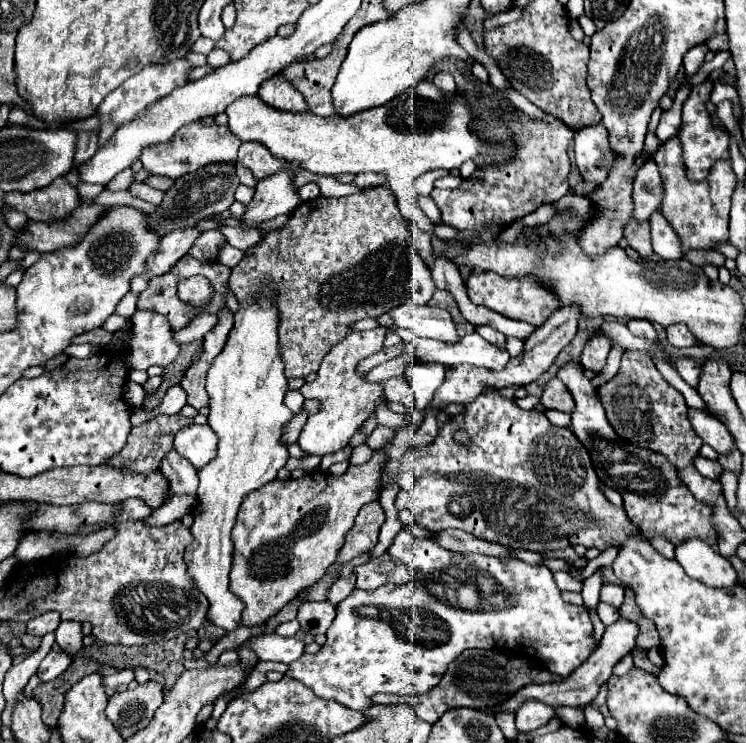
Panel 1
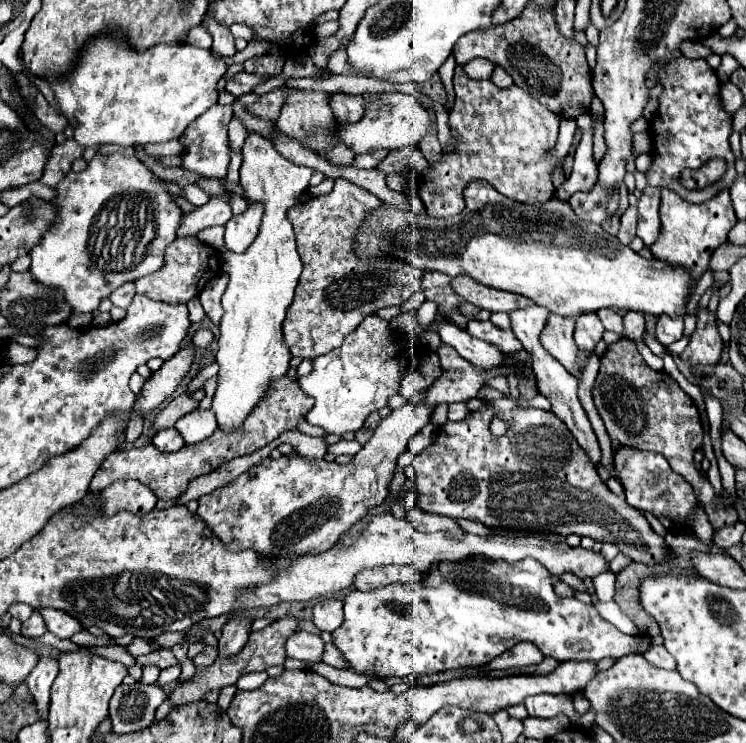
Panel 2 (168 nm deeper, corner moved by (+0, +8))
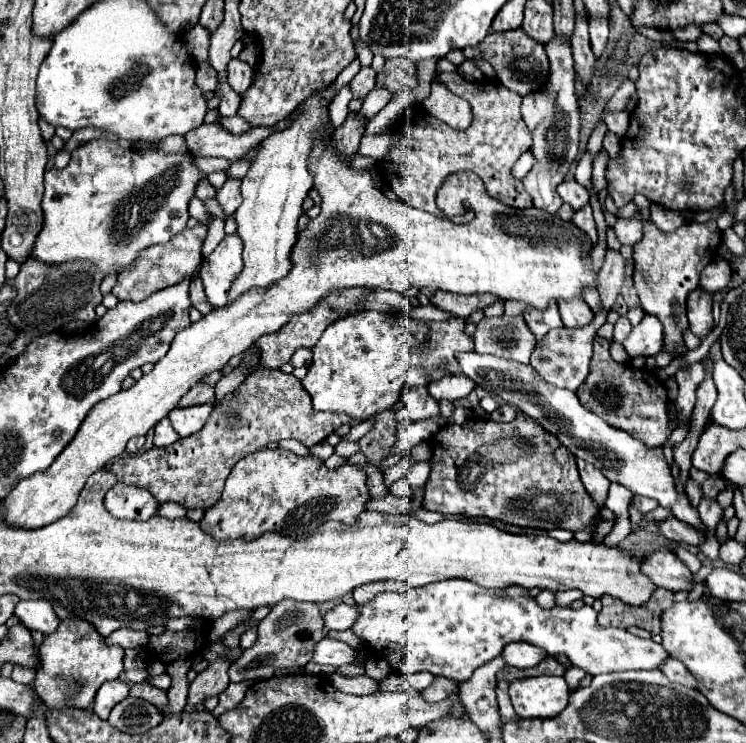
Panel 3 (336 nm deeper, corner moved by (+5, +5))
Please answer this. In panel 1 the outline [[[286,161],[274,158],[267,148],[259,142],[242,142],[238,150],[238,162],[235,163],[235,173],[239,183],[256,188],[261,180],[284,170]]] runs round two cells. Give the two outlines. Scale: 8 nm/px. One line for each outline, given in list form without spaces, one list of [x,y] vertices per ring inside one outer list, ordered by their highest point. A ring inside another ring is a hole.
[[[253,141],[241,143],[238,150],[238,162],[253,173],[257,183],[286,167],[286,161],[274,158],[263,144]]]
[[[239,162],[235,163],[235,173],[237,173],[239,177],[239,183],[245,184],[251,188],[257,187],[258,183],[253,177],[253,173],[249,171],[247,167],[244,167],[243,164],[240,164]]]

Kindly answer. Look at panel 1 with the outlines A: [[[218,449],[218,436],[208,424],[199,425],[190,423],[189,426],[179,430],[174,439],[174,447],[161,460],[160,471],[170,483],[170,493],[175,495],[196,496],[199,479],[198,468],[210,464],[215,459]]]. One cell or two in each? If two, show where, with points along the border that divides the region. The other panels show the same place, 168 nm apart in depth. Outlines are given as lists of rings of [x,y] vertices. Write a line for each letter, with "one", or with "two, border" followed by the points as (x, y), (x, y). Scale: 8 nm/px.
A: two, border (174, 446), (174, 449), (197, 469)

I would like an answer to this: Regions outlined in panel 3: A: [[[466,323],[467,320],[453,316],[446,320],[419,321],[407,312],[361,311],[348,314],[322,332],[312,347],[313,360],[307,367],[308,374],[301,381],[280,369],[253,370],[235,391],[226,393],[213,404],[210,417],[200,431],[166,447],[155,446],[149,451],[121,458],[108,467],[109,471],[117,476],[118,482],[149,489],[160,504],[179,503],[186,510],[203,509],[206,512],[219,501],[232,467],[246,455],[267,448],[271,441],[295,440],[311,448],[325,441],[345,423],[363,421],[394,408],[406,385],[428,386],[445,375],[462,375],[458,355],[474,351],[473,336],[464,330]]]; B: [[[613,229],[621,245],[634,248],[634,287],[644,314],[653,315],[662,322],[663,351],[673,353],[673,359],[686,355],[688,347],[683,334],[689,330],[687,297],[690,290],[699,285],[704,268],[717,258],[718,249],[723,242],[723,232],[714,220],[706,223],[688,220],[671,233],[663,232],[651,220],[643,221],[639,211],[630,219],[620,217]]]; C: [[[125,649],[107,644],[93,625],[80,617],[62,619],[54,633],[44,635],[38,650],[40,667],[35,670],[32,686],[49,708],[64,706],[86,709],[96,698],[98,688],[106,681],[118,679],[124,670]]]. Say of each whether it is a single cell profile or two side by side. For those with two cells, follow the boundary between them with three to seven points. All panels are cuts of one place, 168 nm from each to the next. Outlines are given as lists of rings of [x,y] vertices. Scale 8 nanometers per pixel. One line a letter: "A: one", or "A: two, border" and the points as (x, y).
A: two, border (301, 381), (301, 385), (309, 395), (315, 410), (345, 413), (353, 421)
B: two, border (643, 221), (640, 230), (642, 236), (633, 246)
C: one

